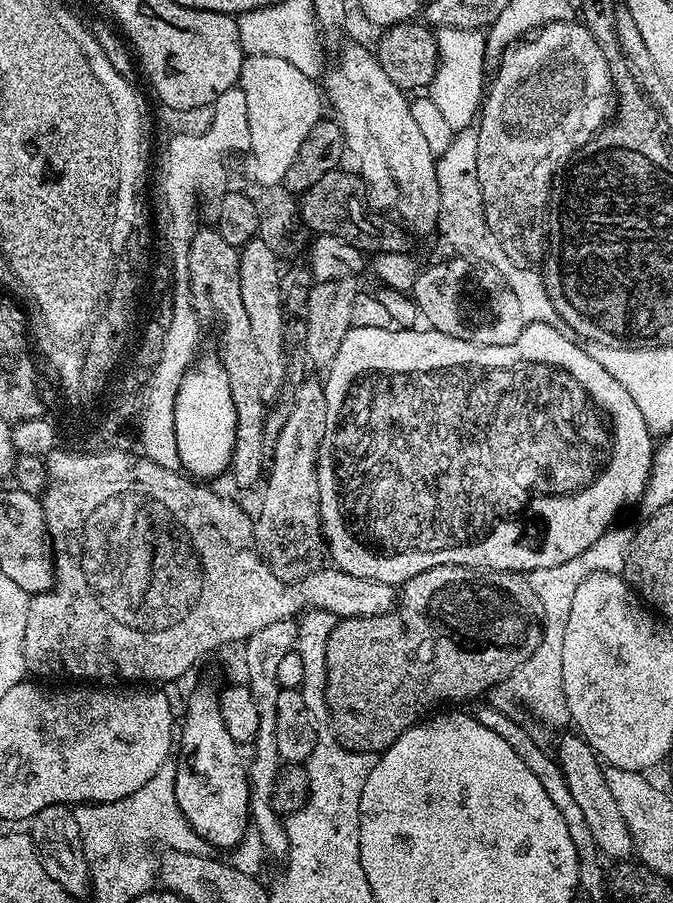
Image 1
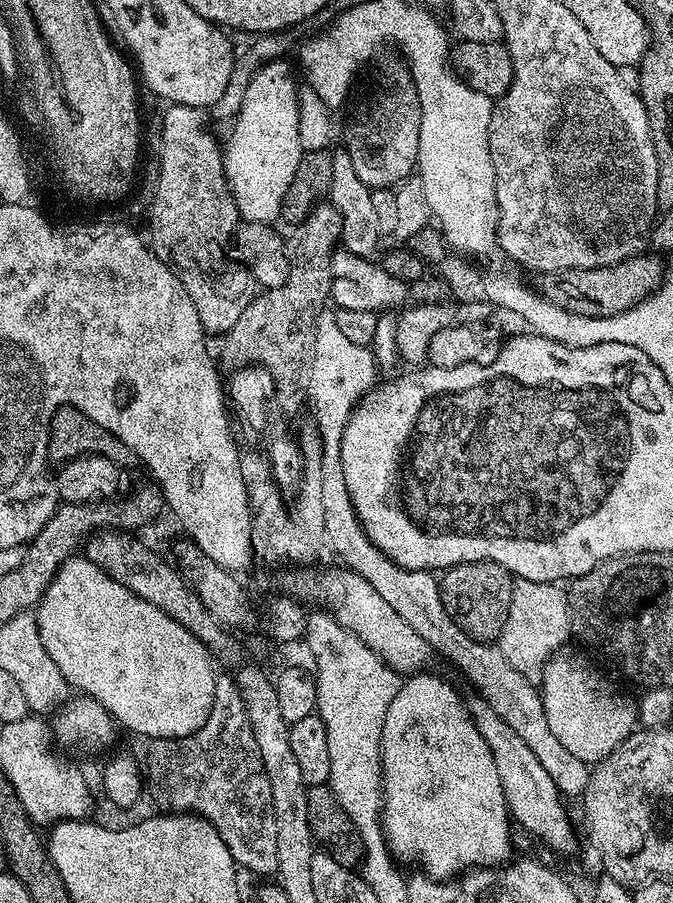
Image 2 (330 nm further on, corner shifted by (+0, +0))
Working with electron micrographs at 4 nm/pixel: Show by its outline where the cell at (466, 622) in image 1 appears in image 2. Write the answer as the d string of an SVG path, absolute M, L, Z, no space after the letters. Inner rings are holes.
M479 560L455 564L439 577L446 614L450 614L450 618L476 640L495 641L506 622L506 614L510 614L513 579L512 573L498 566L498 562Z

